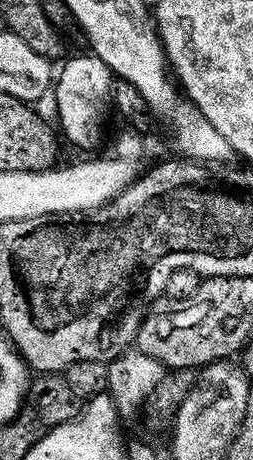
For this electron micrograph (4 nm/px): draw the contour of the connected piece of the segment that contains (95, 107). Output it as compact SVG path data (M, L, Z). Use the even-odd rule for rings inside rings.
M93 54L85 55L71 55L61 65L63 68L59 72L57 69L56 79L52 84L52 95L58 107L56 121L58 120L57 127L60 132L62 127L63 134L78 148L94 148L102 140L106 107L109 109L112 104L112 73L100 58Z

